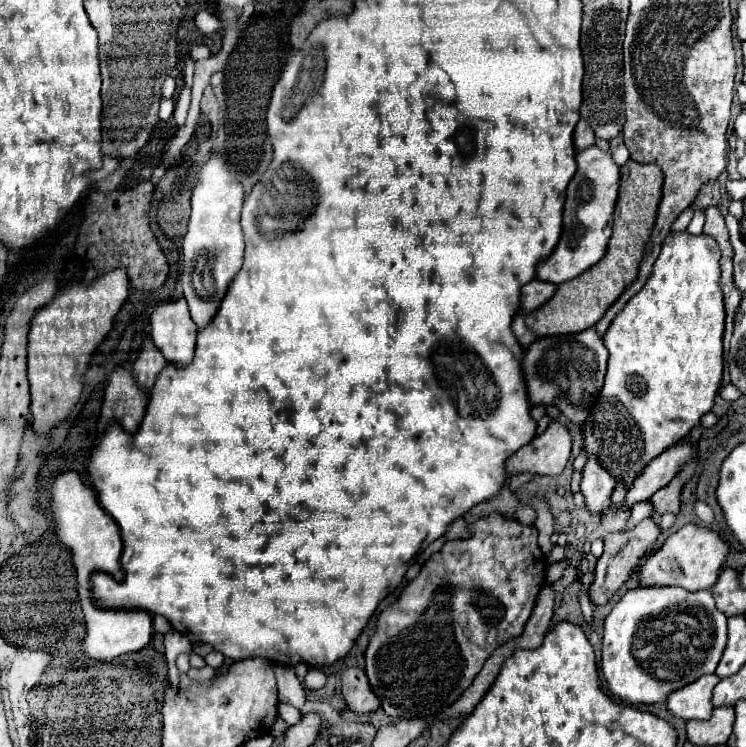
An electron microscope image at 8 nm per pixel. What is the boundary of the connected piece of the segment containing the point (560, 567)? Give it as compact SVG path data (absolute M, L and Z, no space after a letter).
M560 560L551 564L546 570L546 581L548 584L556 582L567 568L566 560Z

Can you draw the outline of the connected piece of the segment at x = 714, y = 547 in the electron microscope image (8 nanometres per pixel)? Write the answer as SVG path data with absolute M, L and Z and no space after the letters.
M686 524L678 532L674 532L660 550L648 554L638 568L640 586L680 586L690 592L712 588L720 576L722 564L728 556L728 544L720 538L716 530Z

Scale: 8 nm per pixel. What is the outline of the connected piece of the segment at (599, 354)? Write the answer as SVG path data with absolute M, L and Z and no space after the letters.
M588 328L568 336L548 336L536 340L524 352L524 378L532 404L556 404L562 414L580 426L588 418L588 412L598 398L604 374L606 374L608 352L602 336L596 328Z

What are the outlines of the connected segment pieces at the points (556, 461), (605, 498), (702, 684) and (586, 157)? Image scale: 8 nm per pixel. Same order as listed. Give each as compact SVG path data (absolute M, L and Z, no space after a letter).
M552 420L548 428L532 442L522 446L510 460L506 460L508 474L532 472L532 474L562 474L570 458L572 440L568 428L558 420Z
M592 456L582 472L582 494L586 500L586 508L592 514L604 514L610 510L610 496L614 492L616 480L600 466L600 462Z
M716 674L702 676L702 680L694 680L686 688L672 692L668 696L668 710L684 720L706 720L712 716L712 690L720 682Z
M598 146L578 152L576 162L578 170L566 190L562 238L554 248L554 252L548 256L548 260L538 264L538 278L552 284L568 282L580 276L582 272L590 270L594 264L598 264L598 260L604 258L608 240L612 236L612 220L614 220L612 214L614 214L614 204L618 200L620 166L612 160L610 152L604 152Z

